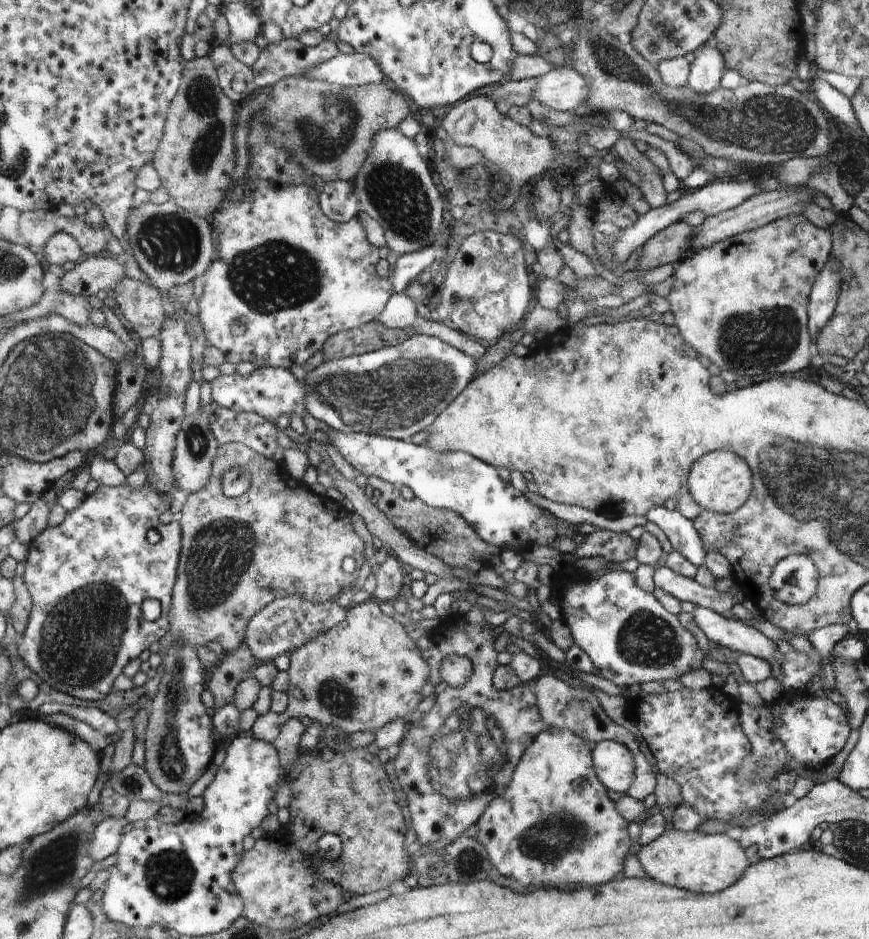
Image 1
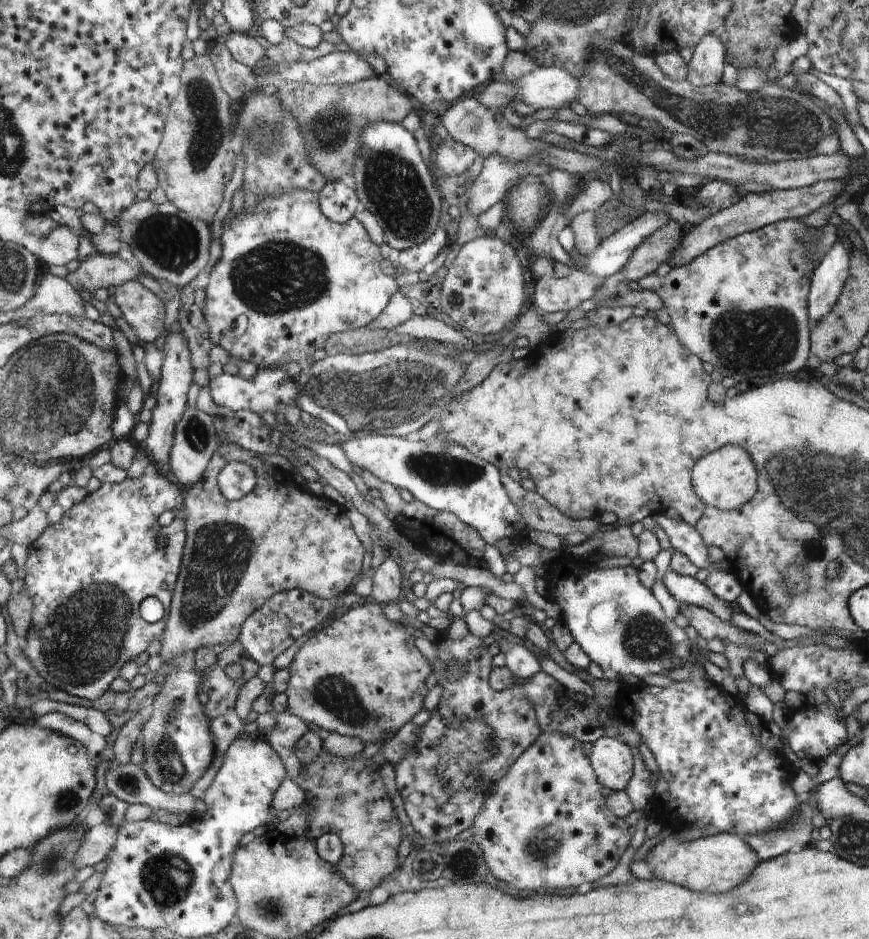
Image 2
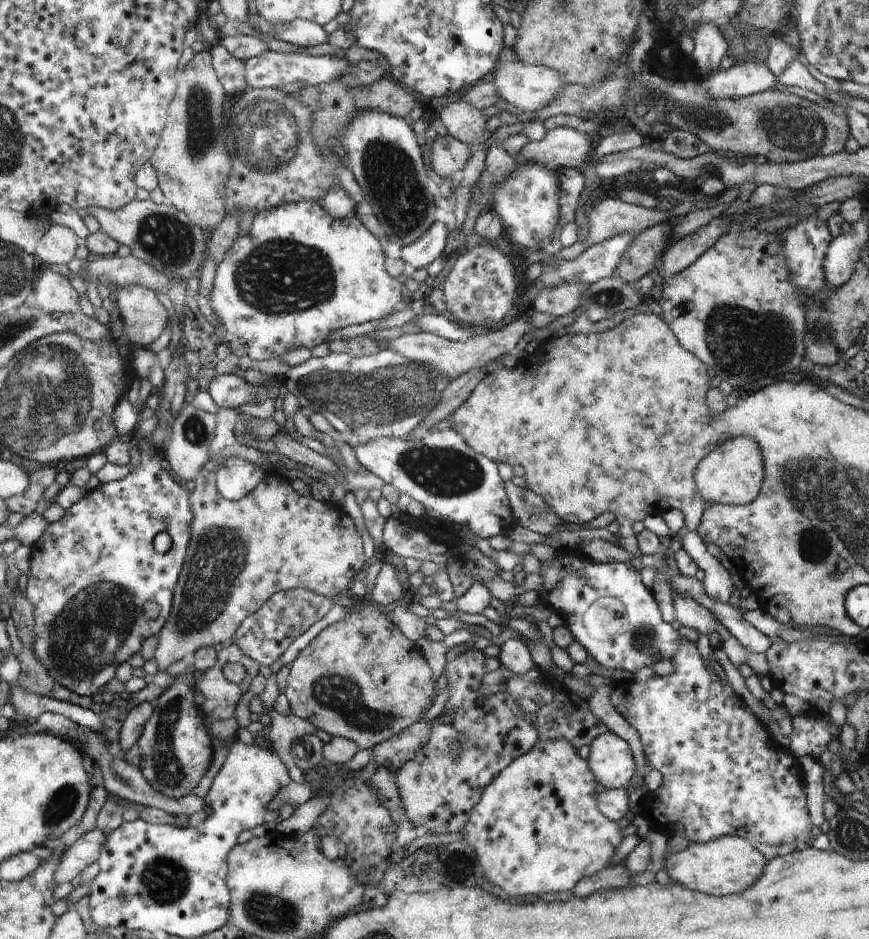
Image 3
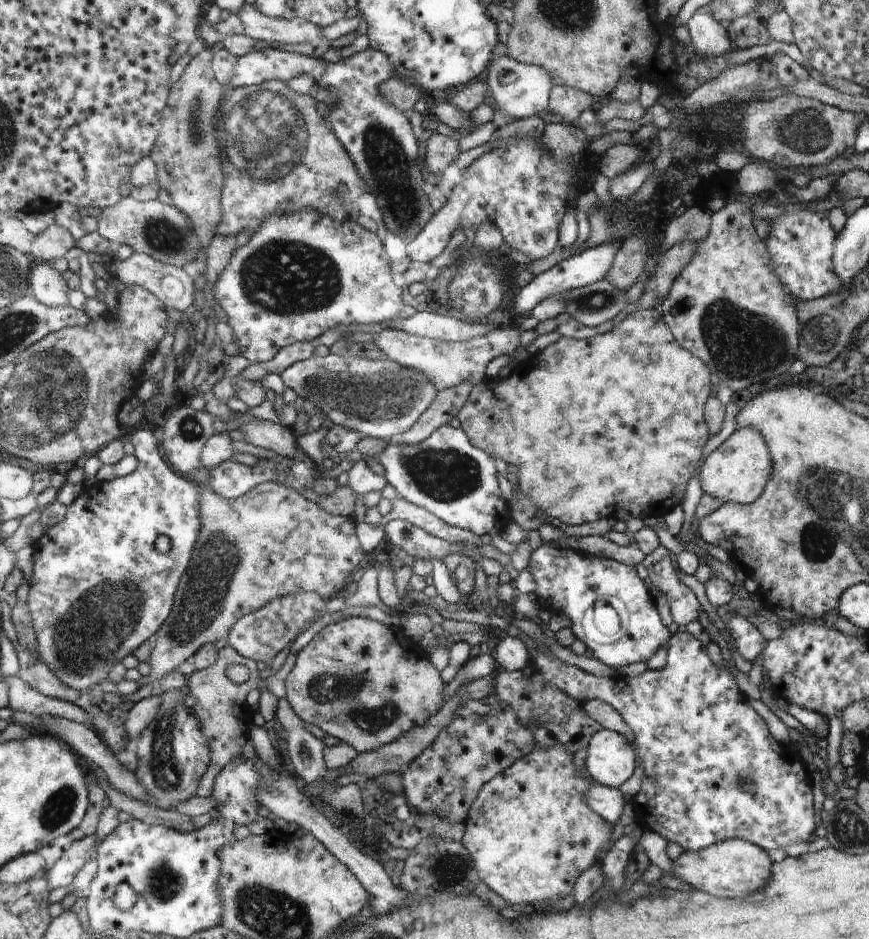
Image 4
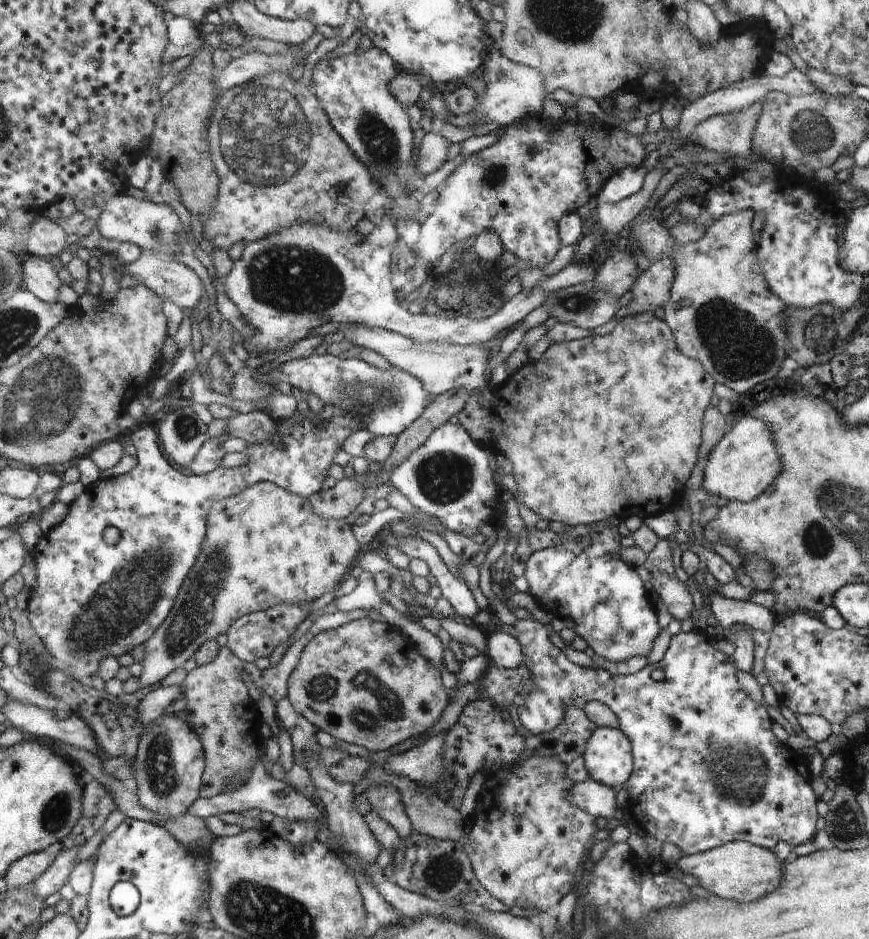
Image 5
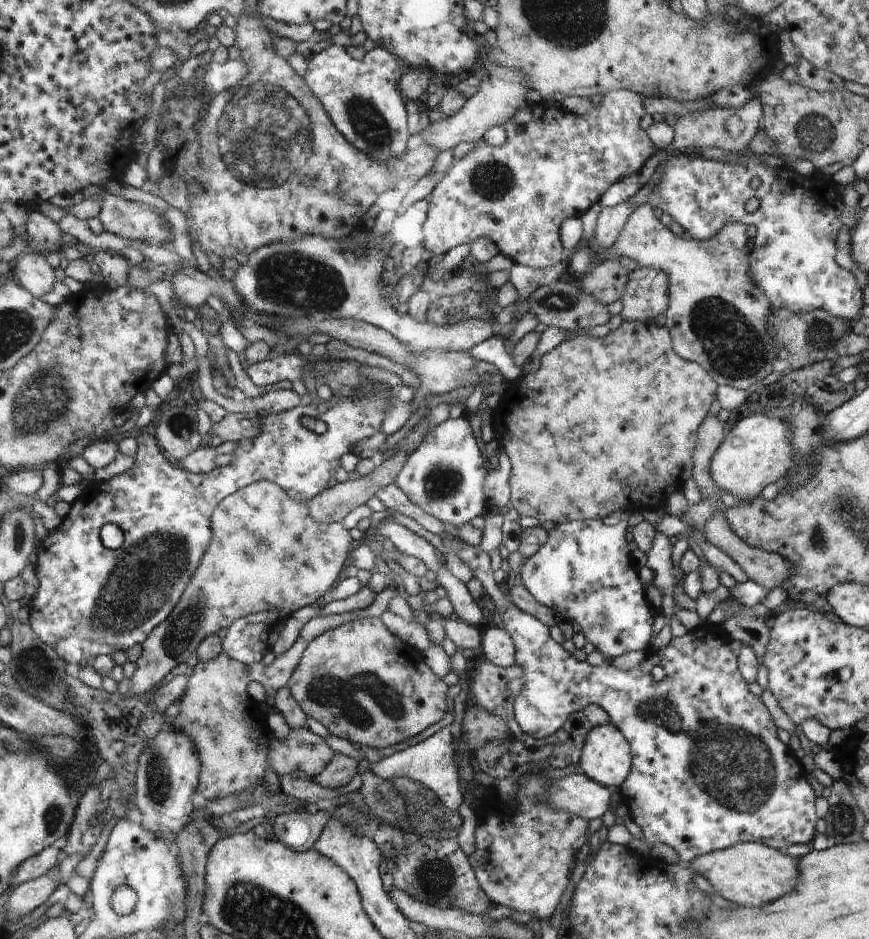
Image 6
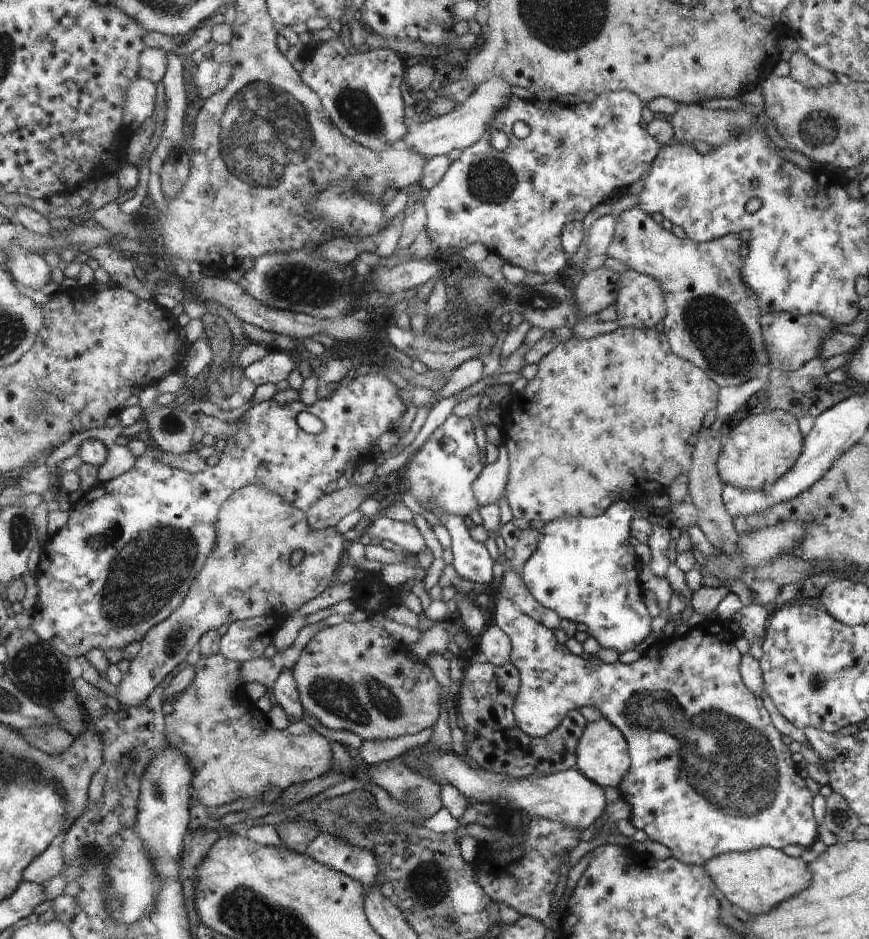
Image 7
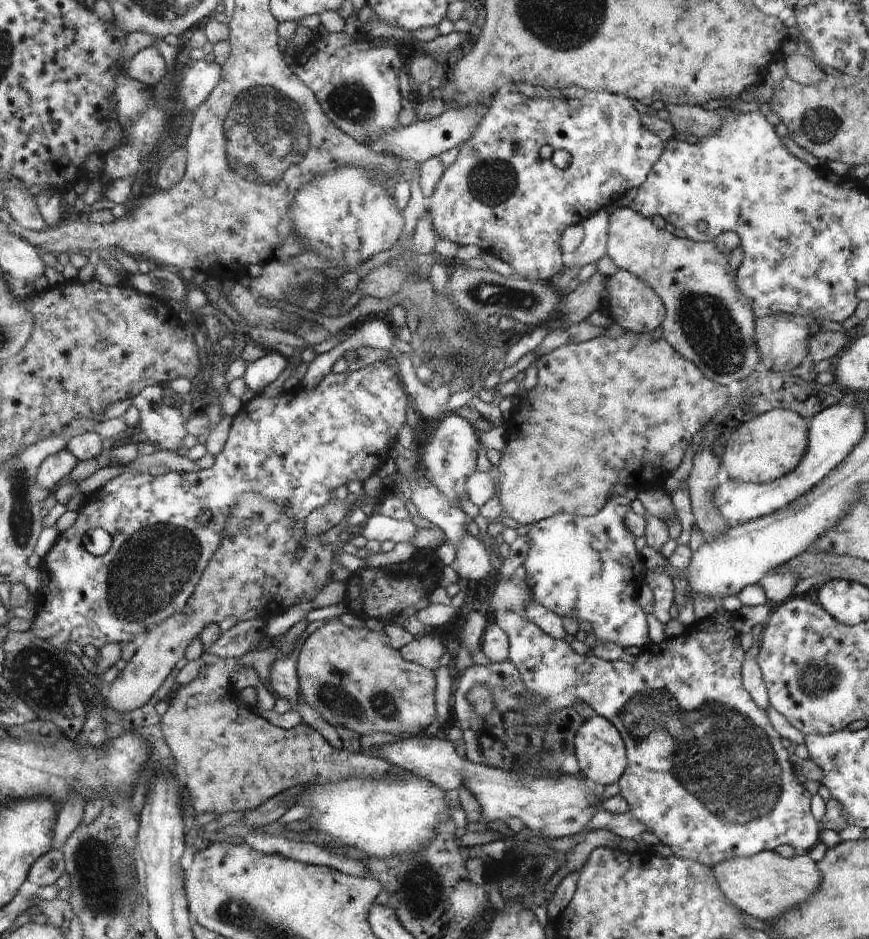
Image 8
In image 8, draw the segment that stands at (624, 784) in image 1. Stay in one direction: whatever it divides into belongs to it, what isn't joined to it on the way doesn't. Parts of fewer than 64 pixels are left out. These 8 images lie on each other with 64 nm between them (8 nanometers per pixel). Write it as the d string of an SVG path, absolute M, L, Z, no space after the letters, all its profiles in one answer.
M603 716L585 720L575 736L575 755L581 775L593 783L606 786L614 784L627 770L627 747L620 738L619 729Z

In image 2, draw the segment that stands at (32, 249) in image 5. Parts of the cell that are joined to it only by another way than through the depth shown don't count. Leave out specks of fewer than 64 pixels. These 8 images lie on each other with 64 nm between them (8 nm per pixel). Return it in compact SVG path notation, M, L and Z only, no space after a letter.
M60 225L42 242L40 258L47 266L66 266L80 256L80 235L70 227Z

